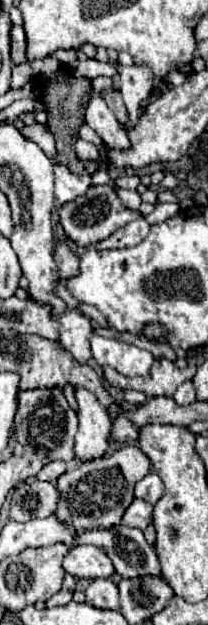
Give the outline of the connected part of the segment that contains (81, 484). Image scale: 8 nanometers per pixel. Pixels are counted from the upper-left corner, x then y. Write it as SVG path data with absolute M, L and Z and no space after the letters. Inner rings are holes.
M126 445L110 455L74 465L56 481L60 491L56 517L60 521L72 523L78 533L86 529L108 529L118 525L126 507L134 501L136 481L150 473L150 465L150 459L136 445Z

